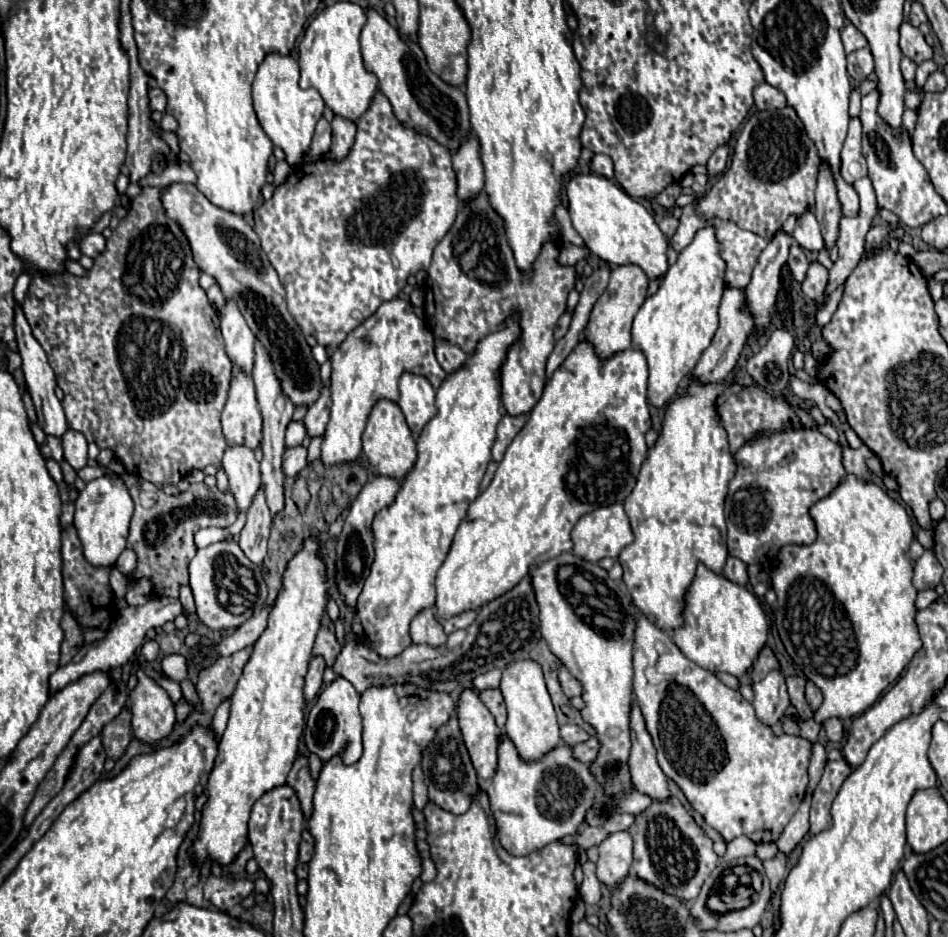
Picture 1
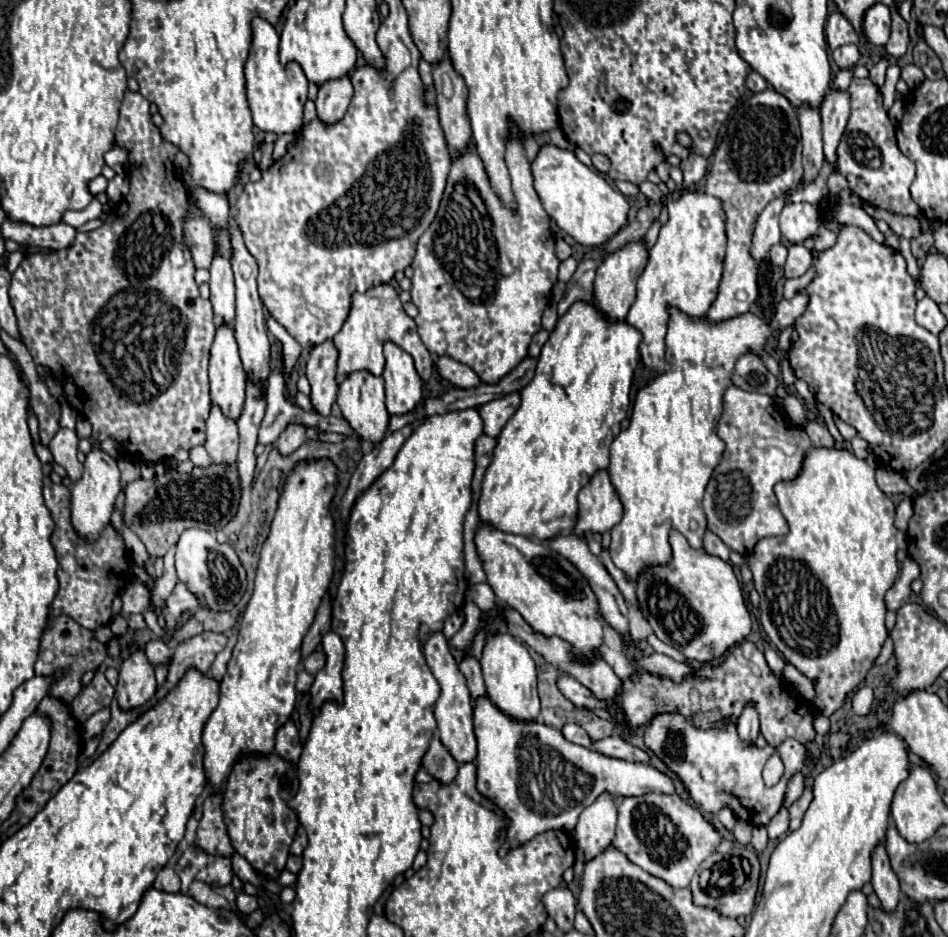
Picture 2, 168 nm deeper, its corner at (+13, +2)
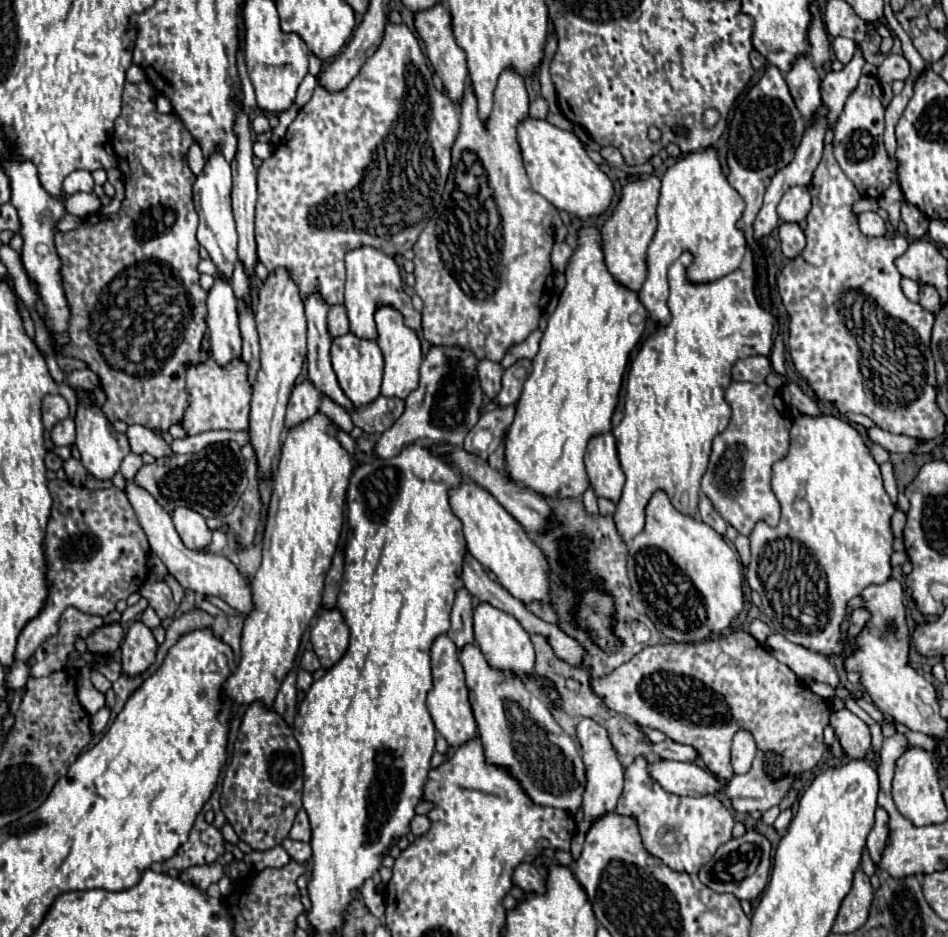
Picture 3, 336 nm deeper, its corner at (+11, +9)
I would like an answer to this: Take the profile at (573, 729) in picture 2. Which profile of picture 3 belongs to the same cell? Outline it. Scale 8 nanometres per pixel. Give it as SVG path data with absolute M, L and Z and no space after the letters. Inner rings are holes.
M582 719L576 727L576 737L580 741L582 747L582 755L586 759L586 773L588 773L588 785L586 785L586 793L584 793L584 803L582 803L582 811L584 811L584 819L578 823L578 831L580 833L588 833L592 823L598 821L600 817L614 813L616 811L616 801L622 793L622 783L624 783L624 771L620 767L616 749L612 747L608 733L604 727L600 727L596 721L592 719Z

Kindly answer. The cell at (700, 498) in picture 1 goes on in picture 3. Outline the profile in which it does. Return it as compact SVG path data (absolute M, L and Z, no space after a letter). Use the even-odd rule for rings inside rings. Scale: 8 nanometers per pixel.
M684 253L668 269L670 297L668 307L672 319L666 327L660 327L648 341L640 347L636 359L630 365L628 385L626 385L626 409L624 419L612 429L618 445L618 459L626 475L626 485L620 503L616 505L614 523L622 543L632 541L644 531L646 505L656 491L664 491L670 503L684 515L698 517L700 499L700 479L706 473L708 457L712 451L712 439L720 435L730 421L730 407L724 399L724 391L730 385L730 371L738 359L750 355L768 356L774 345L774 325L772 313L764 311L752 289L752 281L738 269L718 281L706 285L692 285L686 279L686 265L692 263L692 255Z

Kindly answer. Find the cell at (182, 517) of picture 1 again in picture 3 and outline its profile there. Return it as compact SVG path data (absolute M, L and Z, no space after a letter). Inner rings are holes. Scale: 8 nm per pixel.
M234 441L208 445L204 451L194 455L174 455L156 459L152 465L142 465L134 477L134 483L146 489L166 513L174 513L178 507L188 507L202 517L224 517L228 515L242 493L246 491L248 479L244 473L244 457Z

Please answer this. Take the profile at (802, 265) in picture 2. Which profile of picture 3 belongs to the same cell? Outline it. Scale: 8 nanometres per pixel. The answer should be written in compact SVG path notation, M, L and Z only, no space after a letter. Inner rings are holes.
M782 223L778 231L780 231L780 249L782 249L784 257L796 259L806 247L802 229L796 223Z

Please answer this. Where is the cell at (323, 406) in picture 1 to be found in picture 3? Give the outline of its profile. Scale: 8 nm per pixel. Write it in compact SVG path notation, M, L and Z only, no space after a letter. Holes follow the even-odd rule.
M342 305L332 307L328 311L328 333L332 339L342 337L348 333L348 319L346 319L346 309Z

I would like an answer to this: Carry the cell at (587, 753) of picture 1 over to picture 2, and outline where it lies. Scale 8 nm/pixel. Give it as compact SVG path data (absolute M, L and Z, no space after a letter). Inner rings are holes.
M610 736L610 738L604 738L604 740L598 740L594 742L594 748L598 752L604 752L606 756L612 756L612 758L622 758L622 760L632 760L632 762L650 762L650 756L646 750L640 750L636 746L632 746L630 742L622 740L620 736Z

